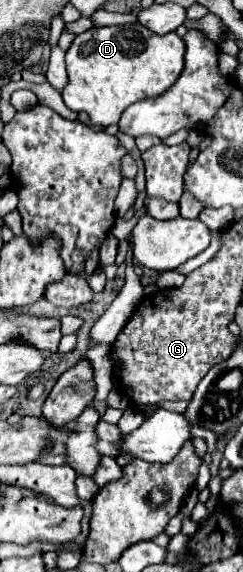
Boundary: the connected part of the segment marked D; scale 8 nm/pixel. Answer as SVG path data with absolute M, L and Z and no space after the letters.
M139 22L125 24L125 26L91 28L75 36L65 60L67 60L67 74L69 74L69 84L63 90L65 104L75 112L87 112L93 124L109 126L109 124L117 124L123 110L129 108L131 104L147 98L157 98L177 82L185 66L185 42L175 32L159 36L153 30L141 26Z

